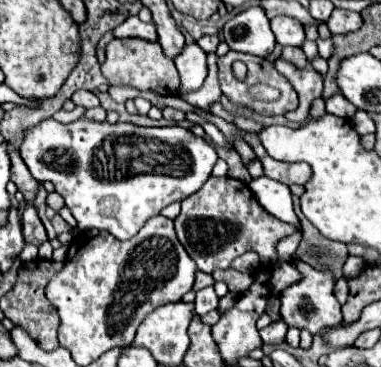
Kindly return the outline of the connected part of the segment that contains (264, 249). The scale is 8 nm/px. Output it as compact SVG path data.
M209 176L201 190L183 200L181 214L175 218L175 232L197 268L211 274L217 268L229 268L237 256L249 250L257 252L263 264L273 266L277 262L277 242L303 230L271 216L245 182L231 176Z

